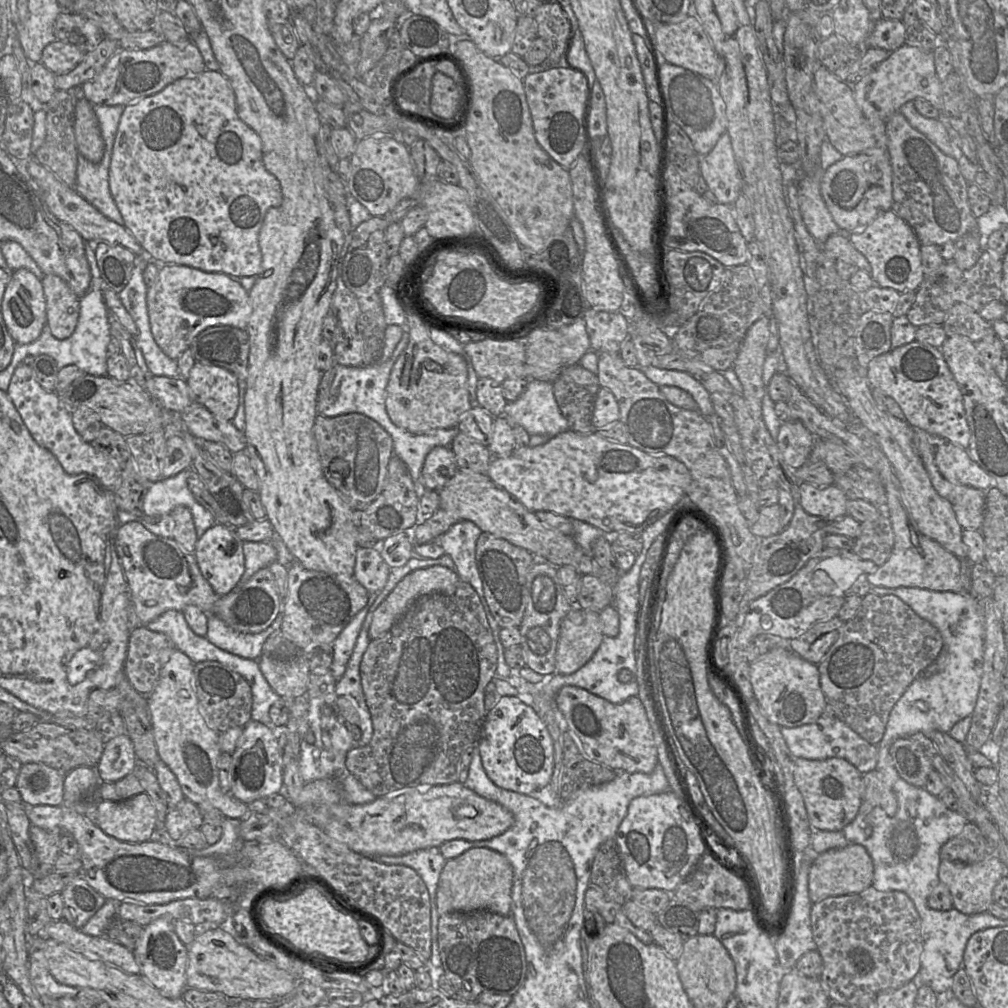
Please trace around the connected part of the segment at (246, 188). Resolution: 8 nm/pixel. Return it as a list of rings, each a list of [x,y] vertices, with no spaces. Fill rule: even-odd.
[[[207,69],[177,79],[160,92],[124,107],[111,154],[109,188],[123,218],[124,227],[133,235],[142,249],[155,259],[154,262],[184,265],[205,272],[222,273],[236,277],[255,276],[260,272],[262,253],[258,241],[259,232],[267,210],[279,206],[282,202],[280,183],[275,176],[266,170],[263,164],[260,137],[237,114],[235,93],[229,80],[219,70]]]

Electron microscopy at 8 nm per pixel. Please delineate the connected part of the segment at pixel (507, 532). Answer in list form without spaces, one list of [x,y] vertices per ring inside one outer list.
[[[458,470],[446,485],[437,491],[440,504],[425,524],[435,538],[461,520],[474,522],[483,532],[491,533],[511,544],[524,548],[535,557],[547,557],[559,551],[575,551],[578,547],[573,536],[565,535],[543,524],[535,512],[527,510],[506,490],[496,485],[486,474]]]

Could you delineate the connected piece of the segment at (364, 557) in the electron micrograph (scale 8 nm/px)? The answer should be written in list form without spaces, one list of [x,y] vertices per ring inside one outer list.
[[[374,547],[357,548],[353,576],[370,594],[383,590],[391,569]]]

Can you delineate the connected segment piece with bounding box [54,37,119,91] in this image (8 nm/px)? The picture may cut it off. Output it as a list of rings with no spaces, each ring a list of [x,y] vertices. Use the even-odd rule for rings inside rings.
[[[105,37],[94,50],[85,54],[83,60],[73,70],[55,75],[55,88],[69,91],[80,87],[92,79],[118,49],[117,42]]]

